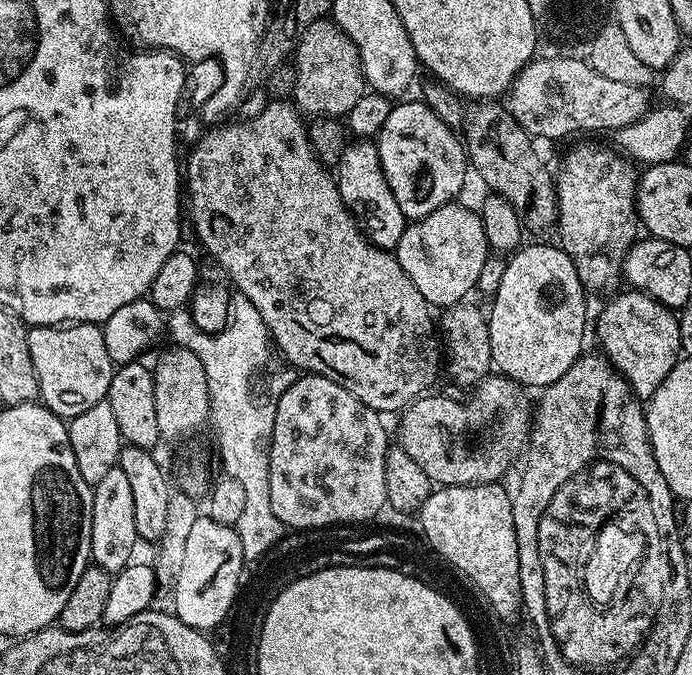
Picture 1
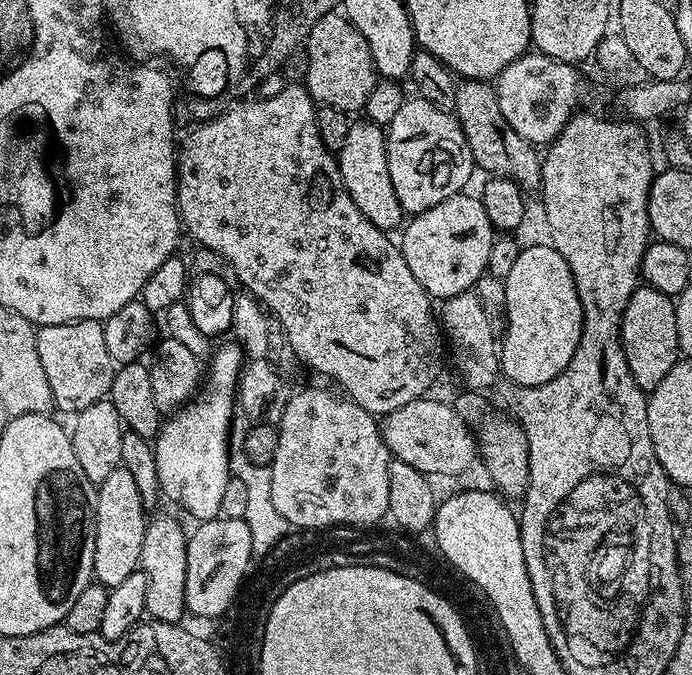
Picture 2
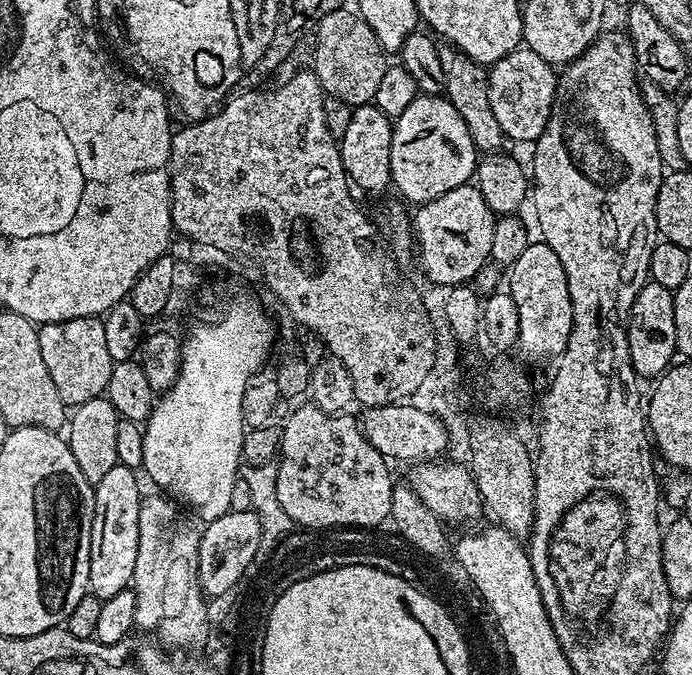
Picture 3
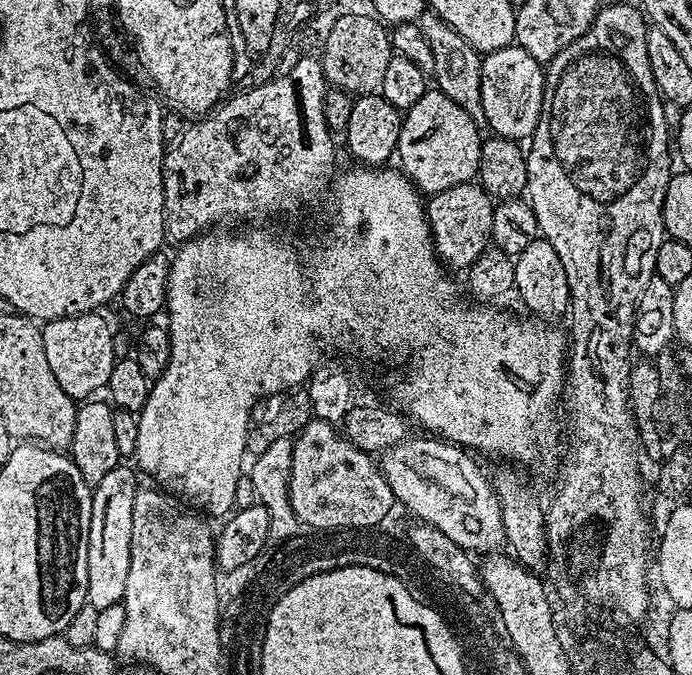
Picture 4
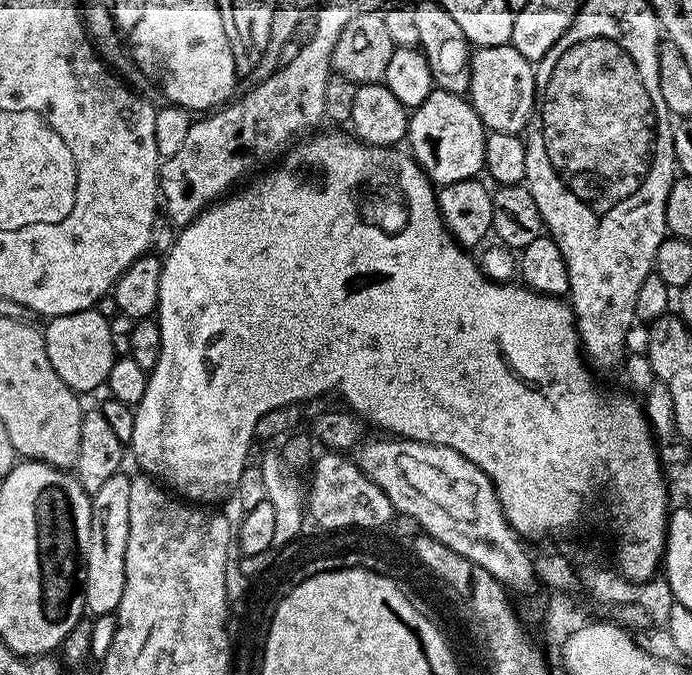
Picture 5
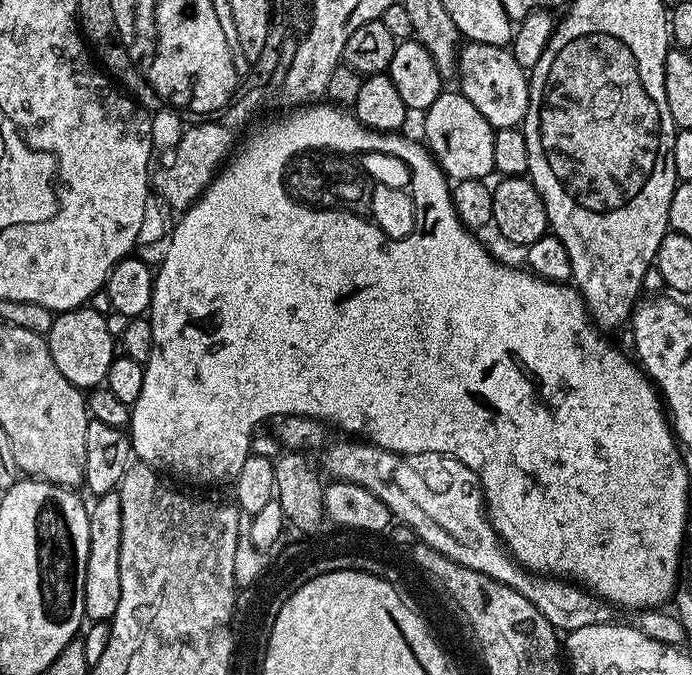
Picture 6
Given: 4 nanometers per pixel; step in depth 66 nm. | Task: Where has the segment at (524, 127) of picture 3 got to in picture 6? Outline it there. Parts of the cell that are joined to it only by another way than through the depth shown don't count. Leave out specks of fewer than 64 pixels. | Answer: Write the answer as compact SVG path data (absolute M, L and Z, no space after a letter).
M465 43L458 52L458 90L490 122L493 130L514 128L524 123L528 109L529 73L512 57L507 47L499 48L489 44Z

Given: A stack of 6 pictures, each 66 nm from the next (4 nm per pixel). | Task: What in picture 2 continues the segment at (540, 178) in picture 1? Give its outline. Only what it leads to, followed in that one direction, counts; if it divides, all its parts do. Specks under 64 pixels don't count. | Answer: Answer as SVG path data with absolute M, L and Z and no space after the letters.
M461 79L456 86L454 115L470 146L473 165L479 171L481 168L482 171L488 172L484 174L509 176L524 190L539 189L541 157L538 155L537 149L524 141L512 129L510 122L506 122L502 109L498 107L498 94L489 81Z

